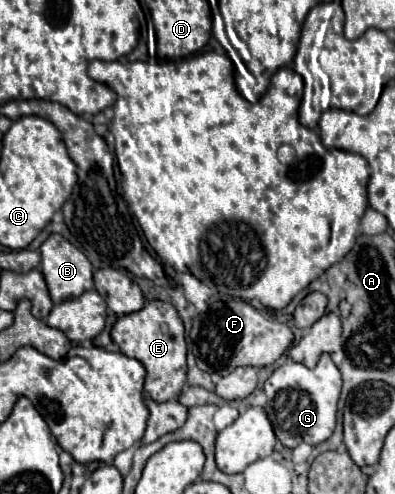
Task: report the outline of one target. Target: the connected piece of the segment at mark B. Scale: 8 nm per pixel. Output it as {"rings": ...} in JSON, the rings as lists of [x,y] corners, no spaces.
{"rings":[[[51,234],[41,244],[41,272],[55,304],[93,288],[91,262],[61,234]]]}

